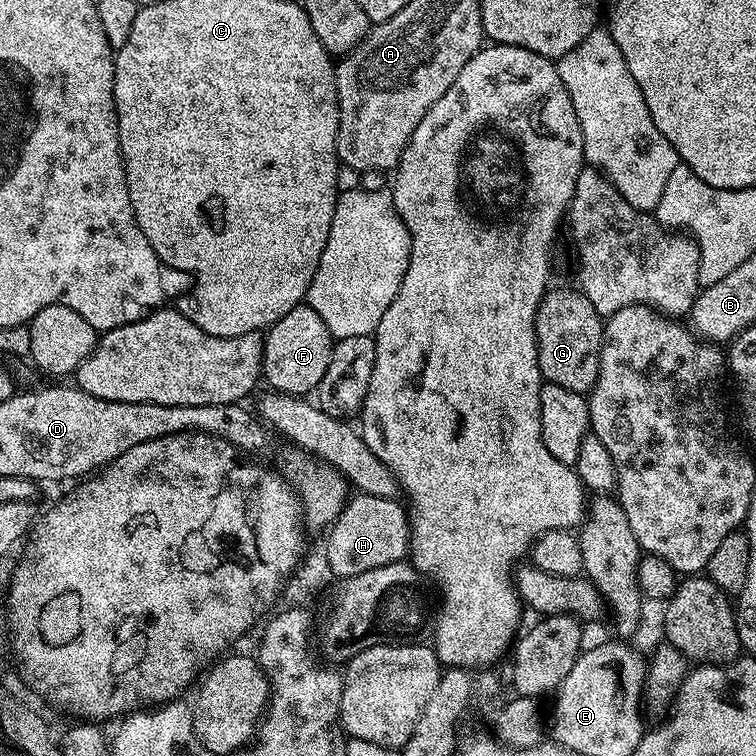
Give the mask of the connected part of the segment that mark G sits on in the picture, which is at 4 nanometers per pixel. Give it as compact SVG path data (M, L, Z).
M555 288L545 293L536 315L536 339L539 342L539 370L545 383L562 386L581 394L591 391L596 384L597 371L600 369L600 352L604 343L604 318L600 316L590 302L590 298L580 293L579 289Z

